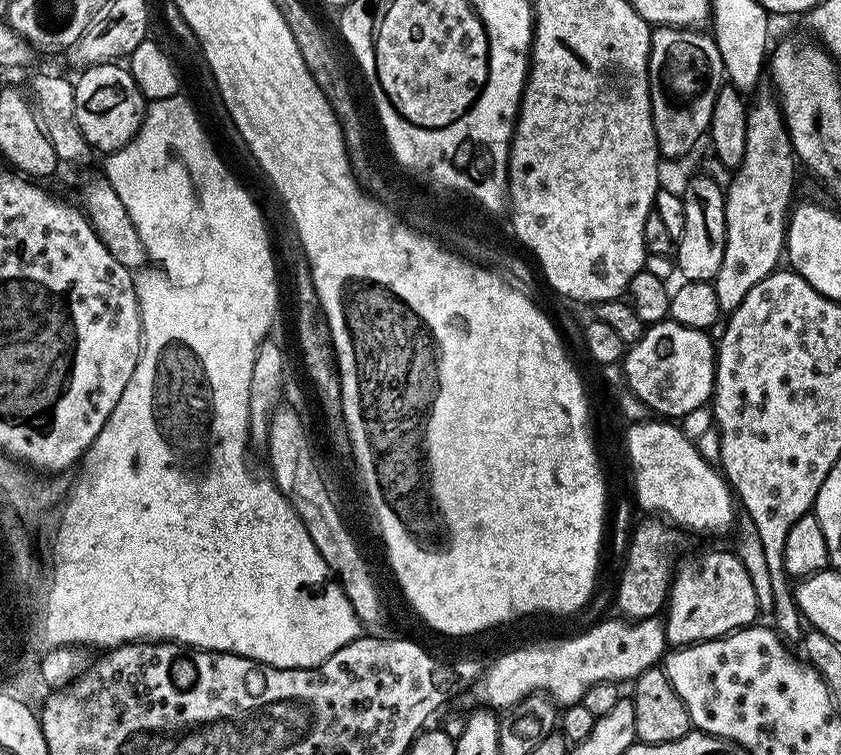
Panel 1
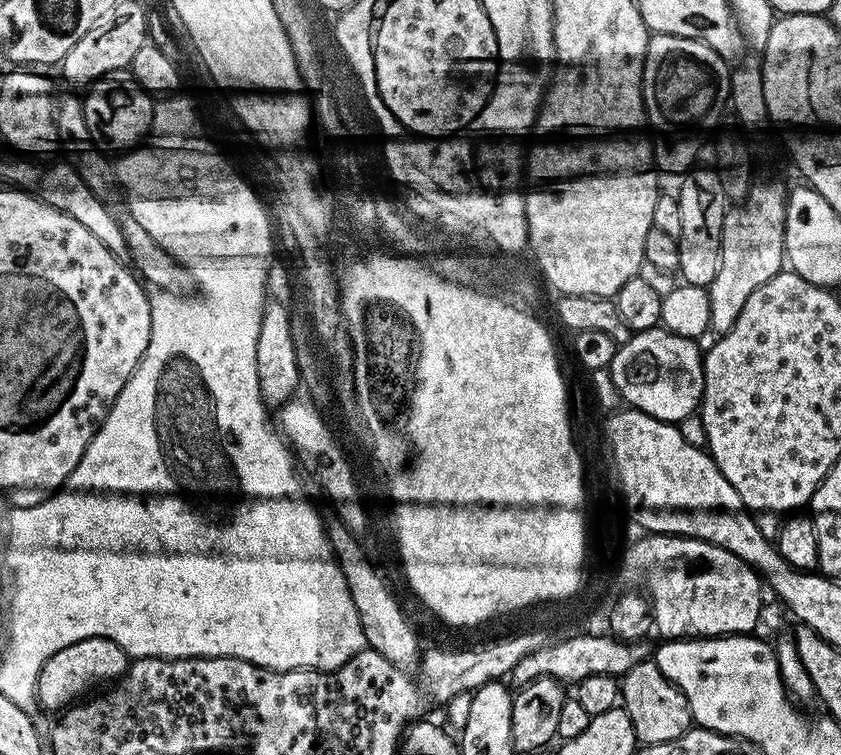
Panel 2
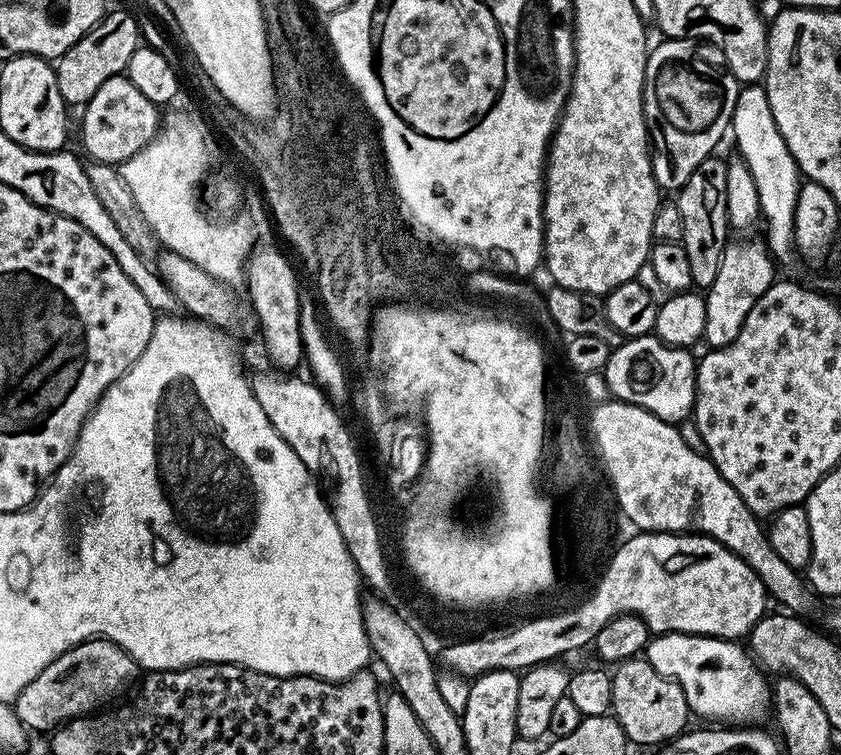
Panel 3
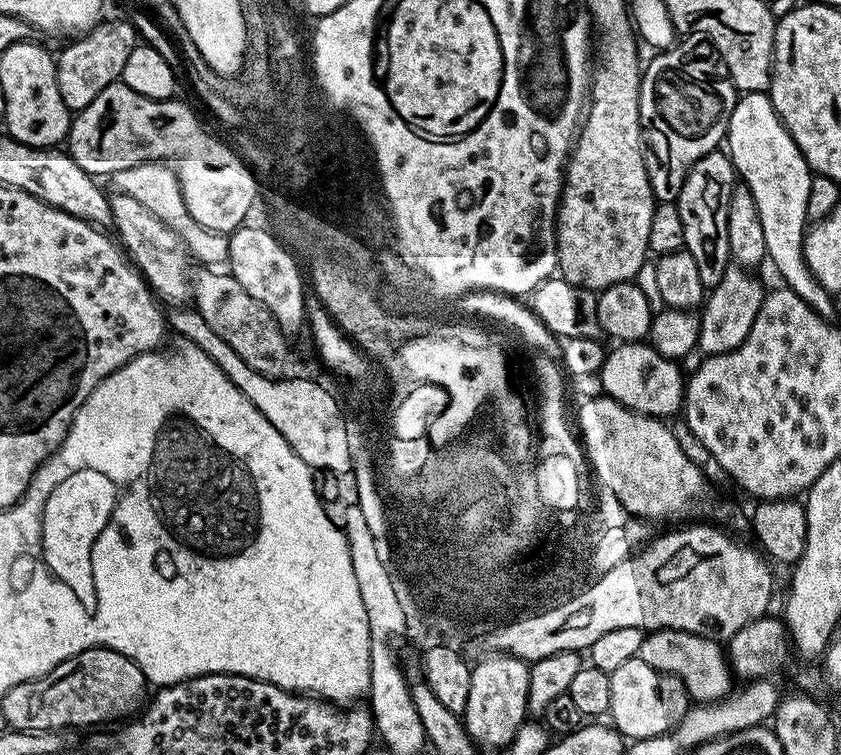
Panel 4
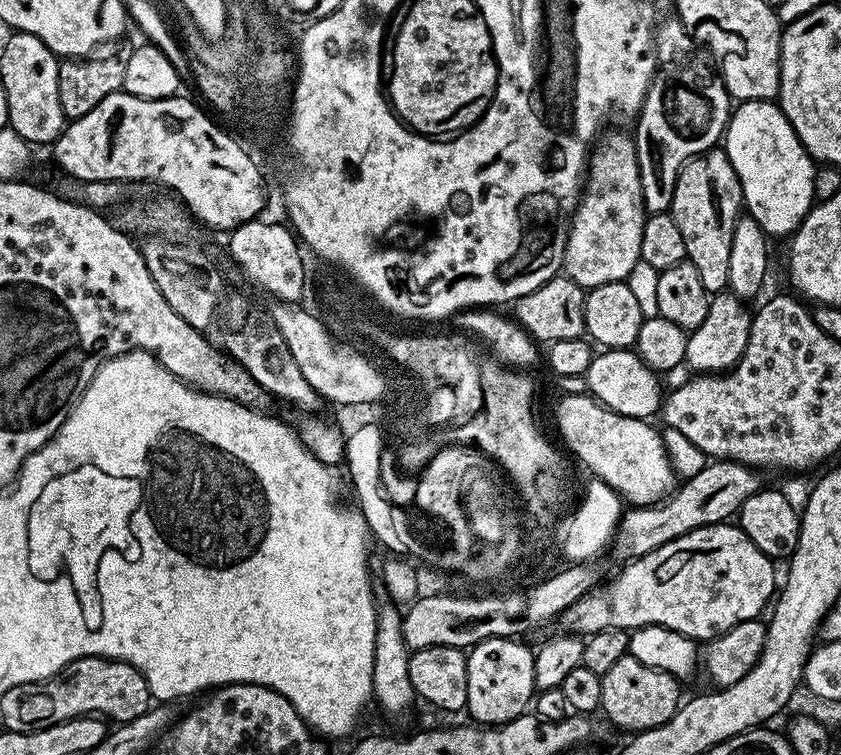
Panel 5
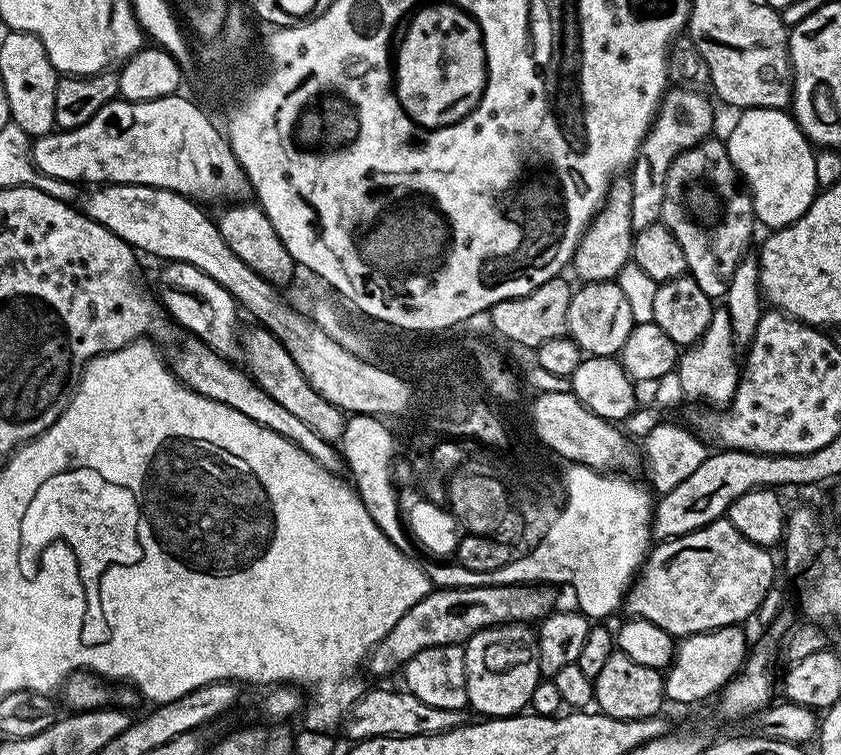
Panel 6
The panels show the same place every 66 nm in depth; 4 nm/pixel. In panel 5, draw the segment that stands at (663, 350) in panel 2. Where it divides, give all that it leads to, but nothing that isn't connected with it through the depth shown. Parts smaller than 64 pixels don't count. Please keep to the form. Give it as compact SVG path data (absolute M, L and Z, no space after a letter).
M609 348L593 355L586 379L587 391L610 411L640 420L652 418L655 412L657 415L661 411L661 377L644 365L635 351L626 348Z

